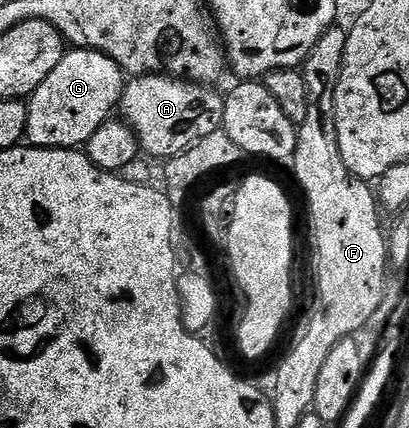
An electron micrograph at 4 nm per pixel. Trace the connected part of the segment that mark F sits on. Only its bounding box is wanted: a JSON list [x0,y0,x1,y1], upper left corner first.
[273,26,388,408]

